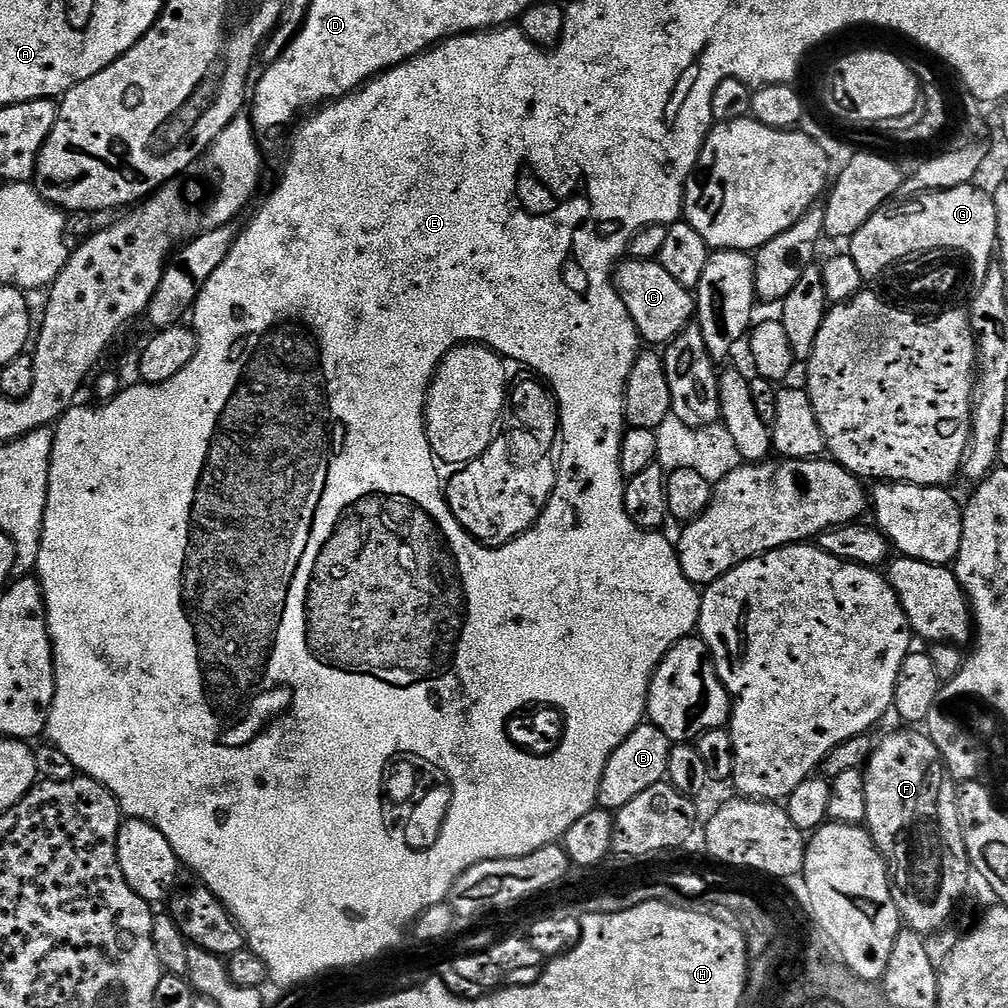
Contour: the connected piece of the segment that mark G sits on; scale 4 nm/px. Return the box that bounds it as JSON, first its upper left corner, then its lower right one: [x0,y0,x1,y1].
[847,183,998,282]

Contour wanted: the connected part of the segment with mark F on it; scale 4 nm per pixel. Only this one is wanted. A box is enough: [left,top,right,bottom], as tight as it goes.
[862,730,970,934]

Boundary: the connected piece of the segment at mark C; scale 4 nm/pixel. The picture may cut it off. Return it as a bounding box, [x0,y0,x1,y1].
[614,259,696,345]

